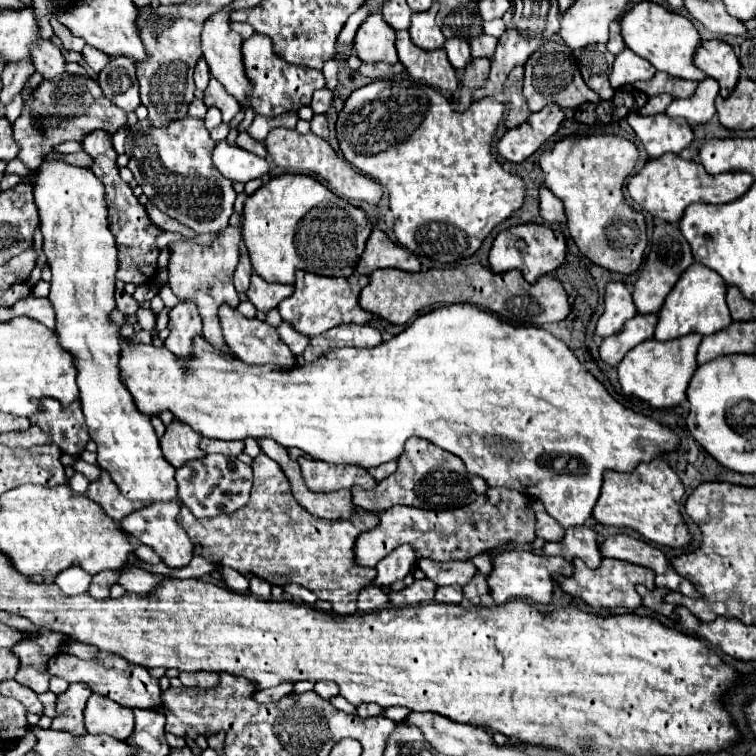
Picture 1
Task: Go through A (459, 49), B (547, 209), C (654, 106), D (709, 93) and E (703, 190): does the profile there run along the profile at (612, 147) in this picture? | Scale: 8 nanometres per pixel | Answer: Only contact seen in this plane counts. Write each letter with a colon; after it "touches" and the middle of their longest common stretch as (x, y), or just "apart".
A: apart
B: touches (559, 199)
C: apart
D: apart
E: touches (627, 196)

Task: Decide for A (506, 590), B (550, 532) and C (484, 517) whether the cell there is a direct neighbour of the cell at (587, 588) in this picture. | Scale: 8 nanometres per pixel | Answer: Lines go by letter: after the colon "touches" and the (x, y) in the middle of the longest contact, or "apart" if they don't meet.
A: touches (561, 575)
B: apart
C: apart

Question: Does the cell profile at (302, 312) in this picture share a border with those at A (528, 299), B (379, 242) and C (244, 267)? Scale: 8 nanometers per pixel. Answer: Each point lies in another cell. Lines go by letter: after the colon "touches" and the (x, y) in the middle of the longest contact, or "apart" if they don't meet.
A: touches (359, 302)
B: touches (362, 273)
C: apart

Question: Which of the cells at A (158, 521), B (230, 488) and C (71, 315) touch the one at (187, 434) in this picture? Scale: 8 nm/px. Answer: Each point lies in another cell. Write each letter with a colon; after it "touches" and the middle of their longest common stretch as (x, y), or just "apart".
A: apart
B: touches (190, 461)
C: touches (164, 455)

